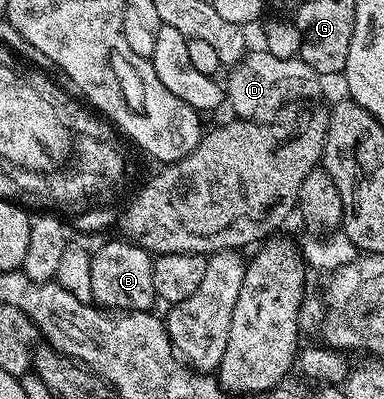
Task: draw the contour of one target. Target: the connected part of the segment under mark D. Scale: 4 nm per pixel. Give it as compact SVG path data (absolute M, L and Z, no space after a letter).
M258 48L245 58L243 56L238 65L230 69L230 72L227 82L225 81L225 98L228 106L230 104L232 110L236 113L234 115L242 121L260 122L272 119L275 116L273 114L279 108L279 100L293 100L317 81L315 71L311 70L309 64L305 64L303 59L296 57L291 59L275 58L264 48Z

